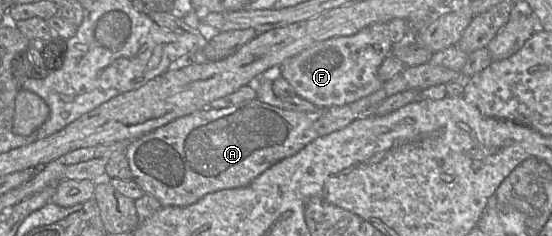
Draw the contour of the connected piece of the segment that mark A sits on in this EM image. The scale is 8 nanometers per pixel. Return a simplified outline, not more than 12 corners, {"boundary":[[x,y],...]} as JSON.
{"boundary":[[426,62],[312,112],[257,98],[131,140],[132,179],[163,207],[248,186],[389,96],[461,73]]}

